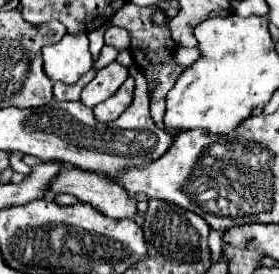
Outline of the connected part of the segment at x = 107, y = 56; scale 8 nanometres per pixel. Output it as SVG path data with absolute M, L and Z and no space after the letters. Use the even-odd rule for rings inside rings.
M104 45L101 50L99 58L94 62L94 68L100 70L116 60L118 50L111 46Z

